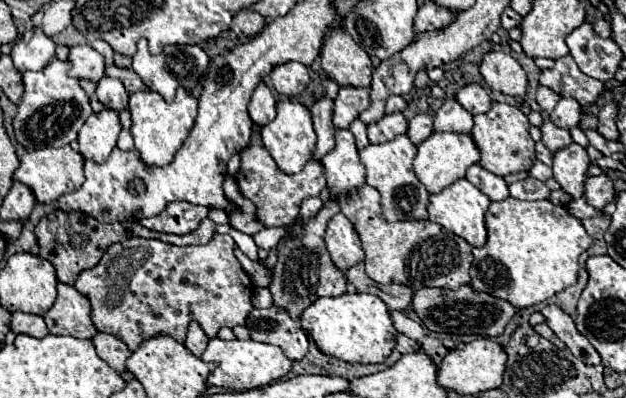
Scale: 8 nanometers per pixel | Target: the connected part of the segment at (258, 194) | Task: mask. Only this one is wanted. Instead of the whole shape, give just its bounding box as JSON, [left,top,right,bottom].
[237,146,327,226]

